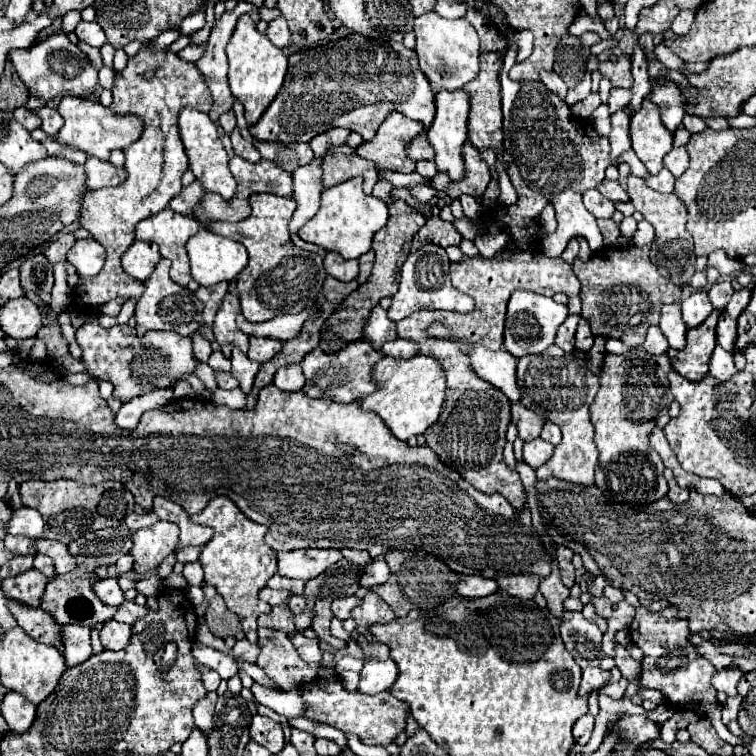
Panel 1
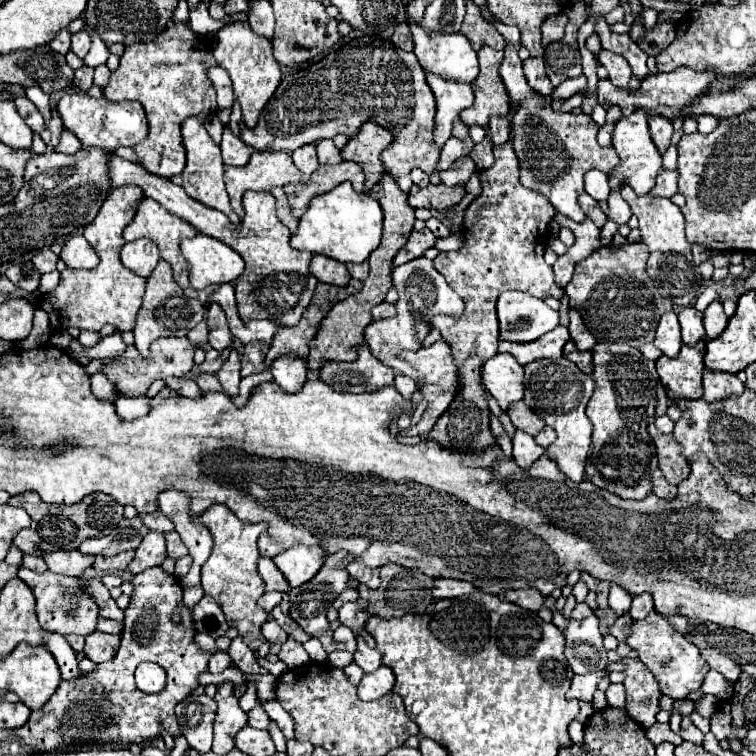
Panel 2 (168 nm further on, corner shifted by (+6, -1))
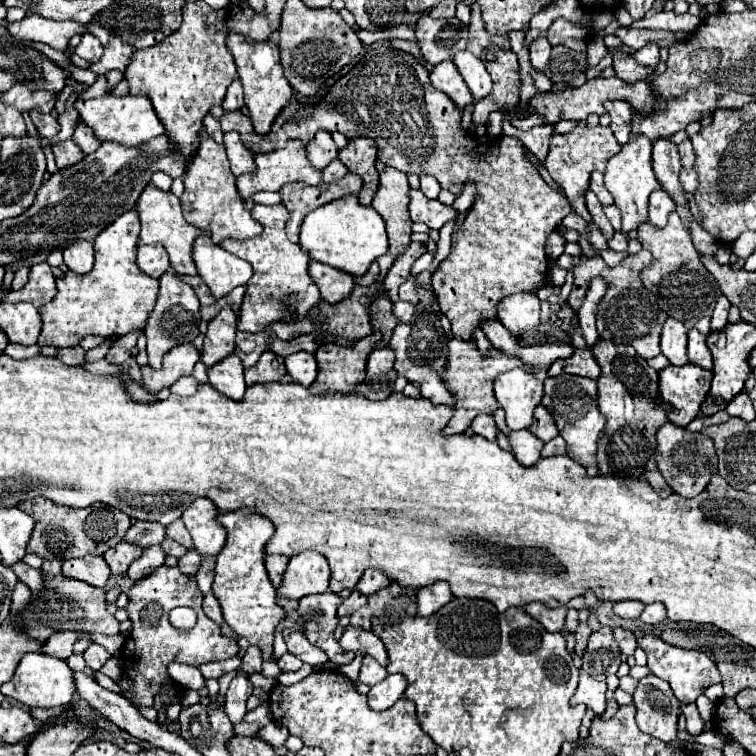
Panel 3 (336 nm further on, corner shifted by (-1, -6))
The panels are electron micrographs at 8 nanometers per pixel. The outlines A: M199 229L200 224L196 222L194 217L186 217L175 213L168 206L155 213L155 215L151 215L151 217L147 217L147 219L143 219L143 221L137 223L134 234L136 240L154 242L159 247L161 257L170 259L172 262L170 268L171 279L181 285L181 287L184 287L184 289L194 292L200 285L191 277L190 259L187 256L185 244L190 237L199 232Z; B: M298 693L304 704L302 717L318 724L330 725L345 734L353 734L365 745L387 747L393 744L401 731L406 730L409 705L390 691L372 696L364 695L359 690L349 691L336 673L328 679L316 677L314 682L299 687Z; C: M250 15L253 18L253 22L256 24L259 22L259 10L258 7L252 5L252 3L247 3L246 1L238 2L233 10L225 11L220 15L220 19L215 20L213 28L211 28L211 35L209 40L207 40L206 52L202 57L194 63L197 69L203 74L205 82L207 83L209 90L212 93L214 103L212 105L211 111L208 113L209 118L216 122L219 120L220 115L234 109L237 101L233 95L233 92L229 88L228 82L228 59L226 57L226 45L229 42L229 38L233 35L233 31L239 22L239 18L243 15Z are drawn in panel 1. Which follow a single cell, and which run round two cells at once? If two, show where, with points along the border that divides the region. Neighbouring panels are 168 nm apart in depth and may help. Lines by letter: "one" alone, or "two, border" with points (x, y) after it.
A: one
B: one
C: one

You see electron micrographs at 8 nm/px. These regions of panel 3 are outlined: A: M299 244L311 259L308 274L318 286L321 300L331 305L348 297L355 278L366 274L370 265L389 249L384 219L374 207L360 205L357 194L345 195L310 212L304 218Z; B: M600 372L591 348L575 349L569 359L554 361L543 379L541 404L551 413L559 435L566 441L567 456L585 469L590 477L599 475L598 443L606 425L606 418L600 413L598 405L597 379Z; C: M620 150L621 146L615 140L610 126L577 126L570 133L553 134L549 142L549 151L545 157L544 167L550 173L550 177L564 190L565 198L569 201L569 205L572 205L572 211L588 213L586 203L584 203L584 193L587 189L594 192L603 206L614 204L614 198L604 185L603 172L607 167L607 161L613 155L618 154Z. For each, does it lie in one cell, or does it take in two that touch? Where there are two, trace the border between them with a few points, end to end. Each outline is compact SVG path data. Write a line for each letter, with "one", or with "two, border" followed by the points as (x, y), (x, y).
A: two, border (311, 260), (330, 264), (347, 272), (354, 278)
B: two, border (545, 377), (568, 373), (596, 380)
C: two, border (602, 172), (596, 169), (589, 176), (589, 188)

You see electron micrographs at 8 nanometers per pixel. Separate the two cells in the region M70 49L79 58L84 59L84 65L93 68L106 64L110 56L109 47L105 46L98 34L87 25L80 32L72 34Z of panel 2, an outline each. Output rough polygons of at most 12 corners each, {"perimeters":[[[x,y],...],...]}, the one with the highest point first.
{"perimeters":[[[92,28],[92,46],[84,58],[84,65],[96,68],[106,64],[110,56],[105,46]],[[87,29],[72,34],[70,49],[84,59],[92,46]]]}

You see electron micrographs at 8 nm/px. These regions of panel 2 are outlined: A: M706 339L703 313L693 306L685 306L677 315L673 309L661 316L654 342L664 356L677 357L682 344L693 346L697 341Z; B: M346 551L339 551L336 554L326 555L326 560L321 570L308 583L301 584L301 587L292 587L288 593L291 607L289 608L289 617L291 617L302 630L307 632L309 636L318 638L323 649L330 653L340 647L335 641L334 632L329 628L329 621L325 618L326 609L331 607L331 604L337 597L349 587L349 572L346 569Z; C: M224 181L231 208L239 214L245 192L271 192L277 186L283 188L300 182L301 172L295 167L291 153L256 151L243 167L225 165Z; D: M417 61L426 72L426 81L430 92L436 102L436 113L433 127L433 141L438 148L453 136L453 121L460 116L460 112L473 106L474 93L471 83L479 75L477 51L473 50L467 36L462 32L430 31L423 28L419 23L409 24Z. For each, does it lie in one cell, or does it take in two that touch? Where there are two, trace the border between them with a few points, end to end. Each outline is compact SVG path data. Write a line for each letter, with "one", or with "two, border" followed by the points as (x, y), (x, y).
A: two, border (678, 315), (680, 336), (683, 343)
B: one
C: one
D: two, border (426, 73), (430, 71), (449, 80), (470, 83)

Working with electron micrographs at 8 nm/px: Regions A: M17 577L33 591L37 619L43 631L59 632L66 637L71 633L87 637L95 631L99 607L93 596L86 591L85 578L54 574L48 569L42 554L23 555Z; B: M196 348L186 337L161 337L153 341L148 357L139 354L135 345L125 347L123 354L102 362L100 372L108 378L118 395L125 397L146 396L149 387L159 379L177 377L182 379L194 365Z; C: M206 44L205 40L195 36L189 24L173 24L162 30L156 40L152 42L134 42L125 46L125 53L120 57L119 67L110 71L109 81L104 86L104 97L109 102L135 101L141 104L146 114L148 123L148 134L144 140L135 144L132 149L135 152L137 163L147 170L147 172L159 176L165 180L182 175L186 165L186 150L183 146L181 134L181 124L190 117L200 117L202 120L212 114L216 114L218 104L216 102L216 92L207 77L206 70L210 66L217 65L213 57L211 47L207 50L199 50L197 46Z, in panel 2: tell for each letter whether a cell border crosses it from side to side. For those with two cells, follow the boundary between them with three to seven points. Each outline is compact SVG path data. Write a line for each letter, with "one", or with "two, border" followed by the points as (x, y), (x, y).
A: two, border (22, 565), (37, 573), (48, 569)
B: one
C: one

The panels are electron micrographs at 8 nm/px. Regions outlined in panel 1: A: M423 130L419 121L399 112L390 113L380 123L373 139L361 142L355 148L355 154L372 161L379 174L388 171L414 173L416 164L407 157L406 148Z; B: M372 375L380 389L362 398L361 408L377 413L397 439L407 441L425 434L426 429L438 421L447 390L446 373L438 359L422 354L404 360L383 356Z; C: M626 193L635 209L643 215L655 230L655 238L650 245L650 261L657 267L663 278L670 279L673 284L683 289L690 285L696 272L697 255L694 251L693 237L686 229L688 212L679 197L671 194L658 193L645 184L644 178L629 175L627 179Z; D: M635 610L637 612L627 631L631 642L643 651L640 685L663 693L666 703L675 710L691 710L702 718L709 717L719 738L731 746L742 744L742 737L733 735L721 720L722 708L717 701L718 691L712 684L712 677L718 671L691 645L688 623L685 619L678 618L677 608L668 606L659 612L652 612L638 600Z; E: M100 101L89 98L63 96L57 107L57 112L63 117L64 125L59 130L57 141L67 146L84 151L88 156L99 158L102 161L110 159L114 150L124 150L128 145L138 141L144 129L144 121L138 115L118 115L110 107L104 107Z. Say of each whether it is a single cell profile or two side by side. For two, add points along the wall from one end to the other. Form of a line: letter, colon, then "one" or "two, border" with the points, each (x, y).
A: one
B: one
C: one
D: one
E: one

